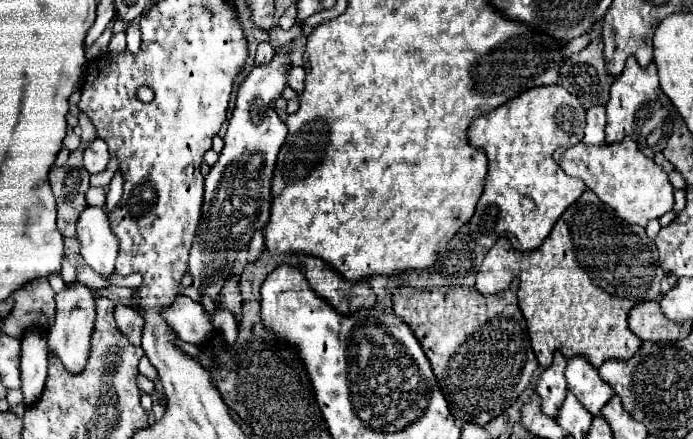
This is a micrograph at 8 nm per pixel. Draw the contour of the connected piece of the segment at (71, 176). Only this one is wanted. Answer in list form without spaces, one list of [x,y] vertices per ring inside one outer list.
[[[79,114],[79,126],[83,130],[81,146],[71,152],[63,168],[51,168],[49,172],[49,182],[57,202],[57,228],[67,238],[75,236],[75,222],[87,206],[85,192],[89,188],[89,174],[83,168],[83,152],[87,144],[97,138],[95,128],[85,114]]]

